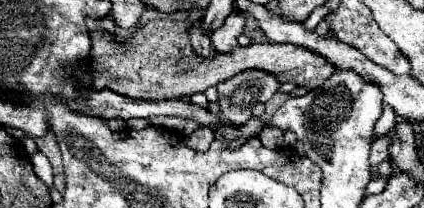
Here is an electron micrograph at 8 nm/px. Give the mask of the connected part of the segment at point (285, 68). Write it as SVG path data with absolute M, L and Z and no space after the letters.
M151 20L143 28L139 28L133 36L121 38L117 34L107 32L91 32L91 64L87 70L87 78L79 80L83 88L91 90L113 90L123 96L135 100L169 100L183 98L195 92L205 92L209 86L215 86L223 80L237 76L237 72L245 70L263 70L273 74L279 82L291 82L295 86L303 86L305 90L315 90L331 76L335 66L325 60L321 54L311 52L309 48L293 46L293 44L275 44L261 42L249 46L237 46L229 56L217 54L211 60L205 60L195 54L189 42L189 22L179 20Z

